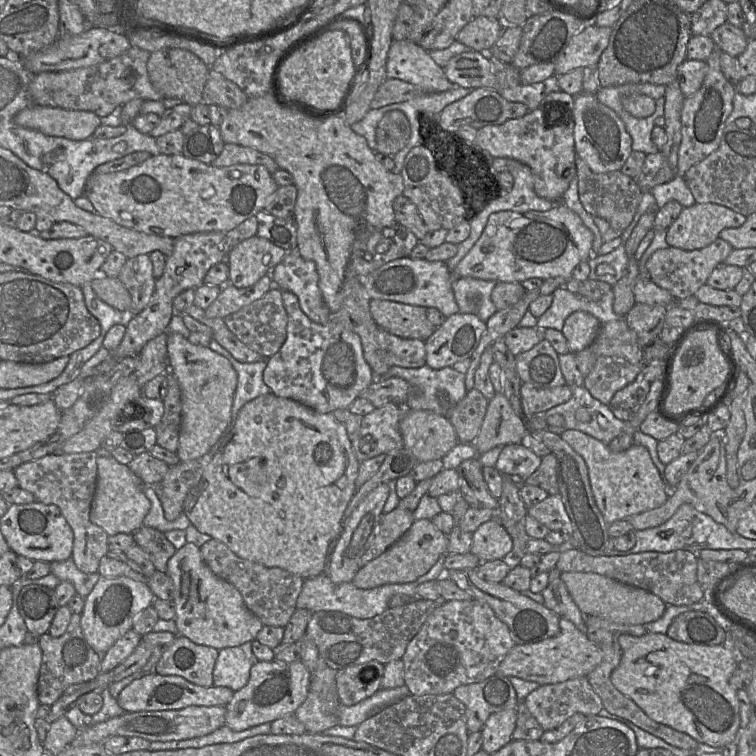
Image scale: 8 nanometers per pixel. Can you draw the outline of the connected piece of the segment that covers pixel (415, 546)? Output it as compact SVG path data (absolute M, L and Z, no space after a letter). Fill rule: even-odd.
M430 519L416 520L409 530L384 553L358 570L352 583L360 589L372 589L386 584L404 584L417 580L426 574L437 560L447 554L448 536L435 527Z

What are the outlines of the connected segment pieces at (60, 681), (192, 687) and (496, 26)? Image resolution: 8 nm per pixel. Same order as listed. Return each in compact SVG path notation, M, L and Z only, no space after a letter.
M71 614L68 627L60 637L52 637L49 633L39 636L42 660L39 671L37 696L40 704L53 705L74 684L81 684L95 679L100 670L100 656L87 643L81 625L81 615Z
M148 673L127 685L117 697L117 702L125 712L179 710L188 706L226 706L233 695L234 691L228 687L202 687L181 676Z
M477 16L459 31L456 40L474 51L490 50L503 29L501 18Z

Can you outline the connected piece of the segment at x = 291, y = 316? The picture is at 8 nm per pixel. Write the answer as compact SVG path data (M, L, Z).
M282 291L282 301L287 313L287 337L280 350L266 359L263 382L275 396L293 400L320 414L348 409L376 379L364 359L360 337L333 320L325 325L311 321L292 292Z

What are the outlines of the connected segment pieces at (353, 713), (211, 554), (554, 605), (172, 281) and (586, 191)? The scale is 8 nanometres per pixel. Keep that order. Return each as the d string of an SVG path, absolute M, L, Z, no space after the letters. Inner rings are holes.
M403 685L392 689L380 689L372 696L352 706L342 705L339 699L339 724L323 733L354 740L354 734L359 724L376 715L386 706L409 695L411 695L409 688Z
M211 539L200 548L201 557L208 568L221 579L232 584L241 594L246 607L265 626L284 627L288 624L304 584L304 578L278 567L266 567L234 554L222 542Z
M557 568L549 572L549 583L541 594L548 609L559 617L570 620L579 630L586 633L585 616L570 596Z
M221 231L196 232L175 238L173 251L166 259L162 276L156 279L149 303L140 313L128 315L124 337L119 346L111 351L112 356L117 360L137 356L147 342L166 332L174 314L174 298L187 289L196 289L202 285L209 269L226 261L230 251L228 251L226 233Z
M577 155L575 163L579 199L584 209L593 217L605 219L614 230L622 233L633 220L644 191L635 179L623 174L620 170L595 173Z

